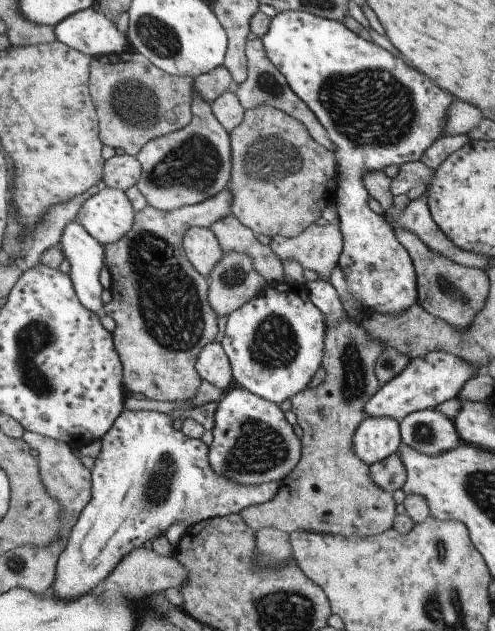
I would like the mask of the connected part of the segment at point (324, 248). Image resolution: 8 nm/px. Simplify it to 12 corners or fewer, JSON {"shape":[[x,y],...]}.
{"shape":[[338,223],[313,224],[269,244],[282,261],[296,260],[331,282],[344,253]]}

